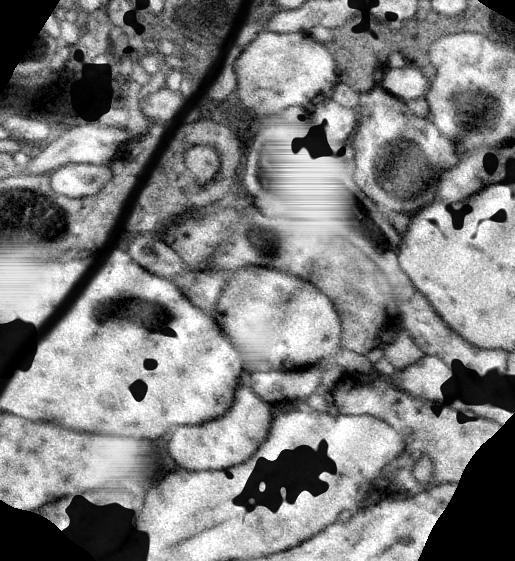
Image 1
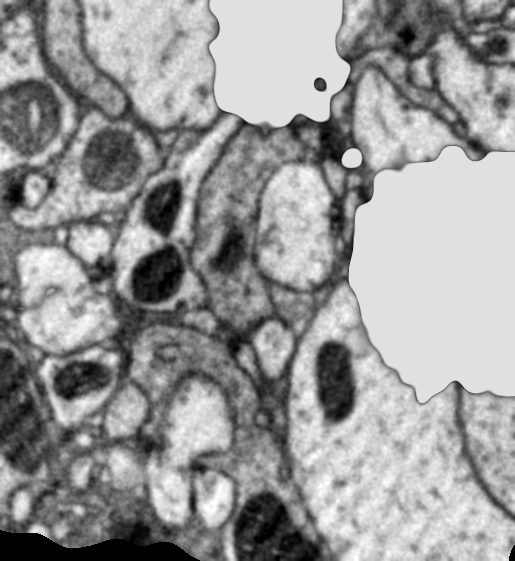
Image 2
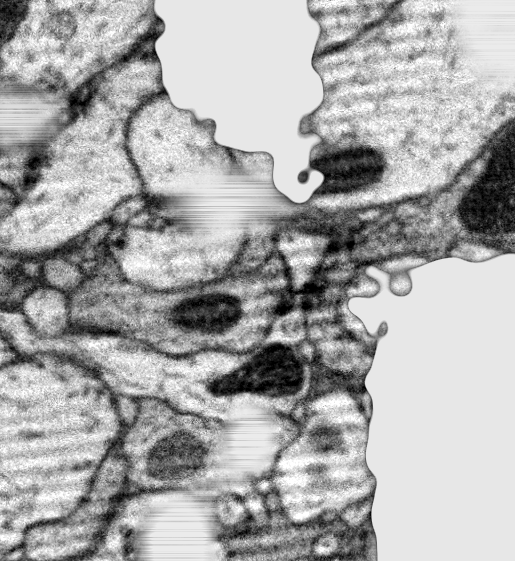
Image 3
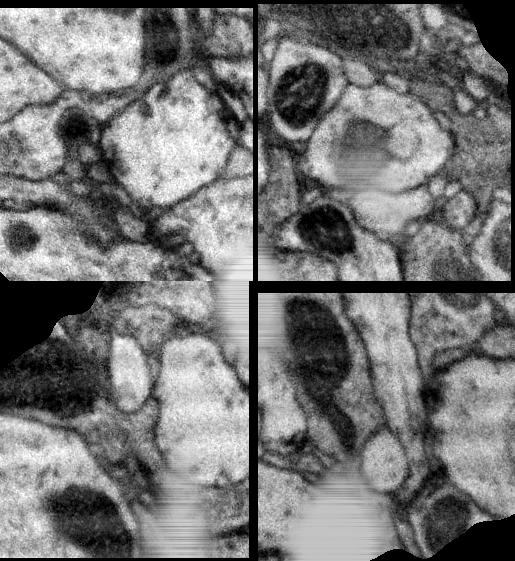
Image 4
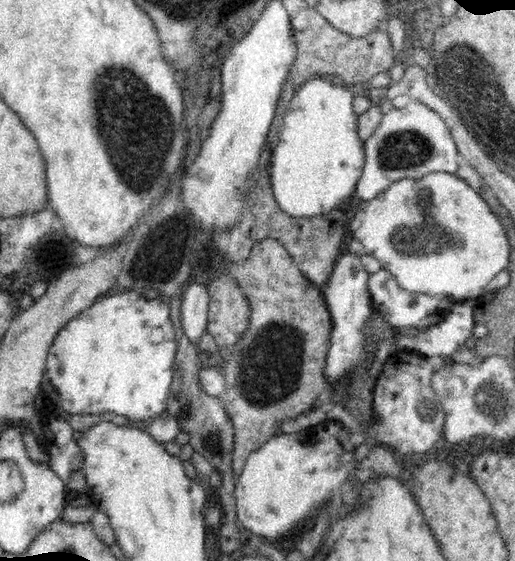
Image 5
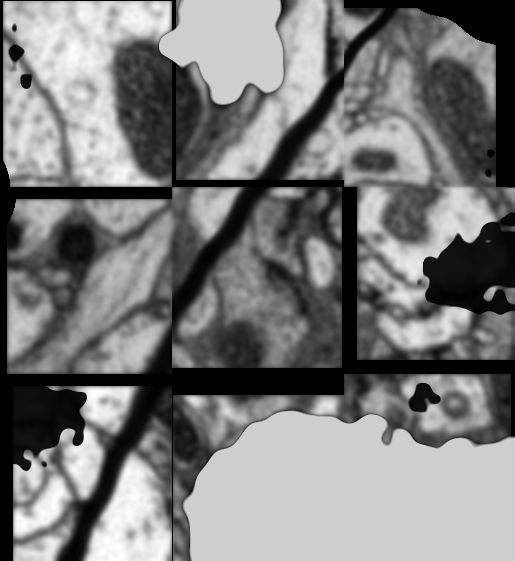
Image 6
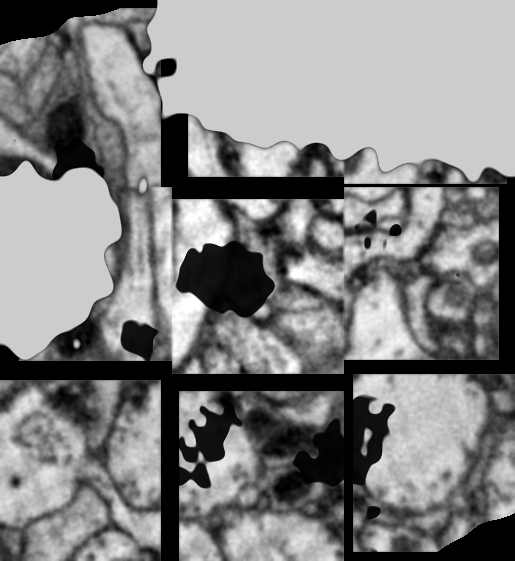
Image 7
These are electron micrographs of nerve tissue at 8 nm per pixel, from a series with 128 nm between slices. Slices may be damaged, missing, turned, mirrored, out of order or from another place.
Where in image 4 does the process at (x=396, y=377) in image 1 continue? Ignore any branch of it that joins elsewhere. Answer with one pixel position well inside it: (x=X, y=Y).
(x=384, y=467)

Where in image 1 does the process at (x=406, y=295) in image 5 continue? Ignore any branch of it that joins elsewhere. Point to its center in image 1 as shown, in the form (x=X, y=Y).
(x=333, y=123)

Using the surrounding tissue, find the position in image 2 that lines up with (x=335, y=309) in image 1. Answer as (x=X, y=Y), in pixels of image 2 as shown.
(x=262, y=188)

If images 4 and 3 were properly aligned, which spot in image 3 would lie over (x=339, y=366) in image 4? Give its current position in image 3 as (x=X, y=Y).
(x=155, y=321)

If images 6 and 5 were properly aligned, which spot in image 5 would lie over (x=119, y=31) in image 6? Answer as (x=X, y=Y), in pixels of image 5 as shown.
(x=79, y=42)

